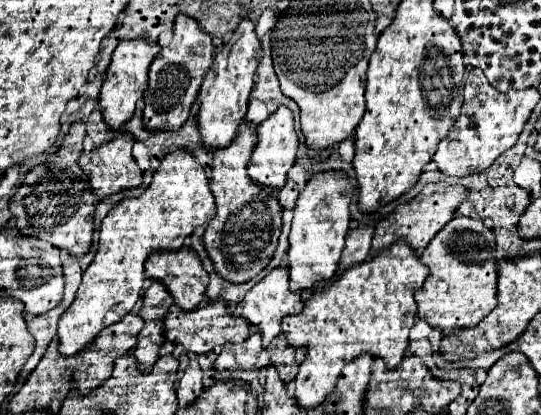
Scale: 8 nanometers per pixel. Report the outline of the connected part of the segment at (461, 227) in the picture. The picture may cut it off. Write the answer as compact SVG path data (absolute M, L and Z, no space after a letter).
M456 215L420 253L420 259L430 267L430 275L424 285L414 291L414 297L418 303L418 317L428 325L440 327L442 331L474 327L496 307L496 241L492 229L480 219Z

